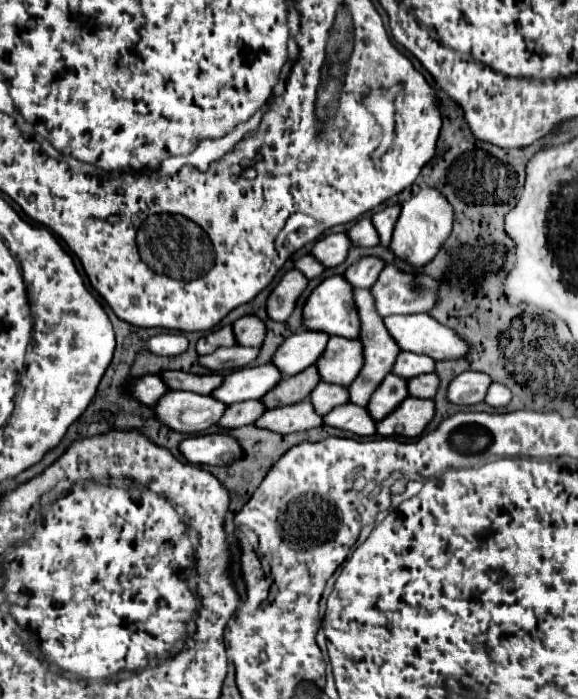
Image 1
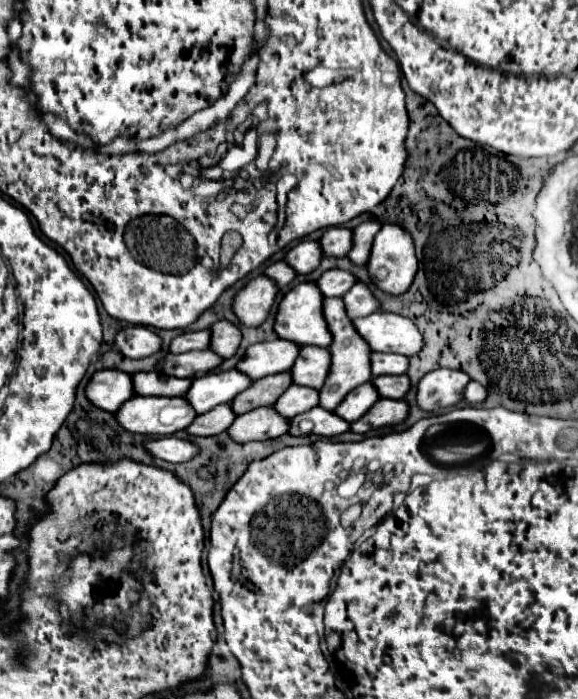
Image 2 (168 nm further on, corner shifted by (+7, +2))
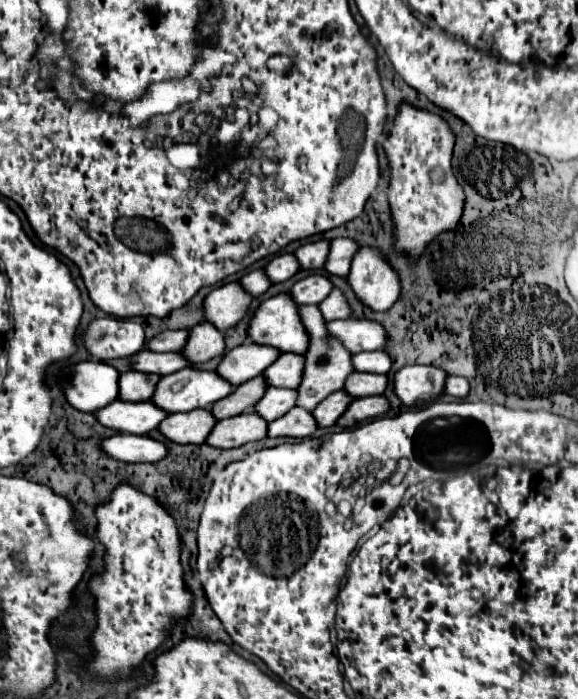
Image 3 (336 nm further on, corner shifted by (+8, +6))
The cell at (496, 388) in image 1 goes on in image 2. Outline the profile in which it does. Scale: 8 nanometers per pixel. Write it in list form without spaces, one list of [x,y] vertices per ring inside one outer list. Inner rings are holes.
[[[469,381],[467,387],[465,387],[465,391],[463,391],[463,397],[469,403],[481,403],[487,397],[487,391],[485,391],[485,387],[481,387],[481,383]]]

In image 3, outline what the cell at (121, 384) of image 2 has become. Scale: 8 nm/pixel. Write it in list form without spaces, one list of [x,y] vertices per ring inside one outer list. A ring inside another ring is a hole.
[[[82,361],[66,371],[70,379],[64,383],[66,399],[72,407],[96,413],[118,397],[120,373],[104,361]]]

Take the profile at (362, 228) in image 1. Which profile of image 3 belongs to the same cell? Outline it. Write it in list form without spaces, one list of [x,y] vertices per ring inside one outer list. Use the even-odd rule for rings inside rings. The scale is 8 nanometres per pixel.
[[[320,239],[320,241],[310,241],[304,243],[294,255],[300,261],[302,269],[320,269],[324,267],[324,259],[328,257],[328,239]]]

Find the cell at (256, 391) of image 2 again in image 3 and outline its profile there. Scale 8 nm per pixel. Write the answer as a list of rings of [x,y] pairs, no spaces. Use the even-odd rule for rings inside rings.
[[[258,375],[252,381],[246,381],[244,385],[238,385],[236,391],[232,391],[228,397],[214,403],[212,413],[214,413],[216,419],[226,419],[226,417],[240,415],[240,413],[252,409],[264,397],[266,389],[268,389],[266,379],[262,375]]]

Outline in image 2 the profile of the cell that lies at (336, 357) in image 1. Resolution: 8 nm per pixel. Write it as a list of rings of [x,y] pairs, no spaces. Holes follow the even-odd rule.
[[[301,347],[289,373],[295,385],[311,389],[321,387],[329,373],[329,351],[323,347]]]

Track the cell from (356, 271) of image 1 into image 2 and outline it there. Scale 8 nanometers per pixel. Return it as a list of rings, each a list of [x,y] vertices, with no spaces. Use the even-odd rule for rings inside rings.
[[[331,269],[331,271],[325,271],[315,281],[315,285],[319,287],[323,297],[341,297],[341,295],[345,295],[345,291],[349,291],[349,287],[355,285],[355,277],[347,271]]]

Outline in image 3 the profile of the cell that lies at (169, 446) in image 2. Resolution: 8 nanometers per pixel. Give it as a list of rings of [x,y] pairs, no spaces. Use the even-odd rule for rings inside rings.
[[[114,435],[102,447],[110,457],[126,463],[156,463],[168,455],[166,443],[144,435]]]

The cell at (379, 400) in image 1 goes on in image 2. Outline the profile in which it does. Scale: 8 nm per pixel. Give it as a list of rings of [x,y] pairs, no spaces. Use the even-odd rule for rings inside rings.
[[[363,383],[357,389],[353,389],[337,407],[335,407],[335,415],[339,415],[341,419],[353,423],[357,421],[361,415],[365,415],[365,411],[369,411],[369,407],[379,399],[377,391],[373,391],[371,383]]]

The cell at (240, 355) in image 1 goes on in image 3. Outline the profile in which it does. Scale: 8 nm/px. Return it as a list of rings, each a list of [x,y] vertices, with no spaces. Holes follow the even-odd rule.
[[[140,351],[132,357],[132,369],[142,373],[156,373],[156,375],[170,375],[184,367],[192,367],[188,359],[176,351],[176,353],[154,353],[154,351]]]

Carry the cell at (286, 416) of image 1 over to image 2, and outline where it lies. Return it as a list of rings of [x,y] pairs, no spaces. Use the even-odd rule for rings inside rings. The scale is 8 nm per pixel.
[[[259,407],[235,417],[235,423],[227,429],[227,433],[235,443],[249,443],[249,441],[275,439],[287,433],[287,429],[289,421],[277,415],[273,407]]]

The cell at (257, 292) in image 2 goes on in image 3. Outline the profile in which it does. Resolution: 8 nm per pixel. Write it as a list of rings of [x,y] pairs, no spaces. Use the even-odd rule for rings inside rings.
[[[240,281],[226,283],[214,289],[204,299],[204,311],[206,311],[204,319],[216,325],[220,331],[226,331],[228,327],[234,327],[244,319],[252,301],[254,295],[248,295],[248,291],[240,287]]]

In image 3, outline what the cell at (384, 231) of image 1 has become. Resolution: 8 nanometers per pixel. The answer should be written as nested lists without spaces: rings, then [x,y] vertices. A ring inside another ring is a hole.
[[[336,237],[330,245],[330,255],[326,261],[326,271],[338,277],[346,277],[352,265],[356,251],[360,249],[358,241],[352,237]]]

